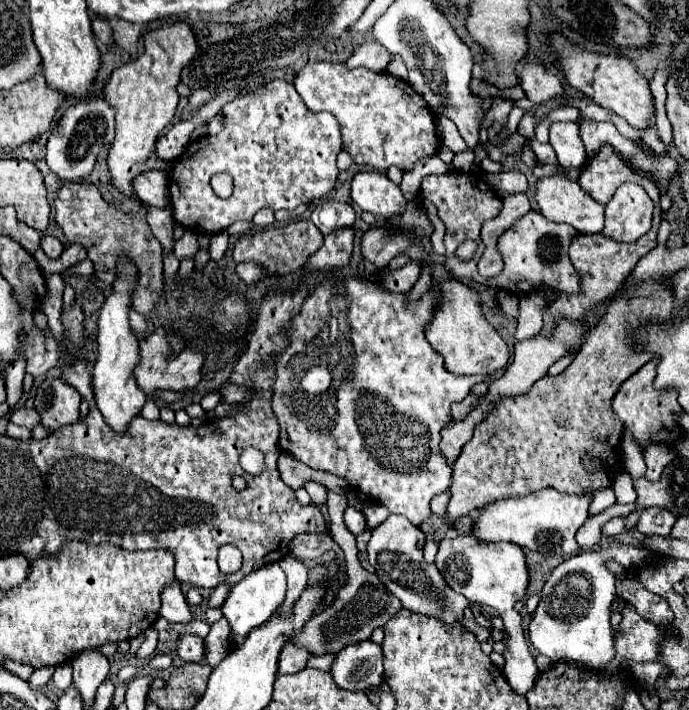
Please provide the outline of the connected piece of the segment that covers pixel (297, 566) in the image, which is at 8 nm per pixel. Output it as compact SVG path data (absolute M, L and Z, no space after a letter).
M285 557L285 559L279 561L279 565L287 575L287 595L285 595L285 601L281 603L281 607L275 613L287 615L287 613L293 613L293 605L301 597L309 577L307 577L307 567L295 557Z

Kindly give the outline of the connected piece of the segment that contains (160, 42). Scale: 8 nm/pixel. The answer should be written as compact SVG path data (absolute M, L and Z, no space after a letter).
M185 21L167 23L145 35L145 51L137 59L117 67L103 88L105 99L117 109L115 139L109 149L107 165L115 187L125 195L133 195L131 181L139 173L149 169L165 169L167 163L155 155L155 141L175 115L179 103L179 75L197 53L199 43L193 29Z

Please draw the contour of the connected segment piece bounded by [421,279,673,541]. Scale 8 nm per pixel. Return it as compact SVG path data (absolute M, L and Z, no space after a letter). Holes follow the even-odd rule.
M665 279L661 283L639 283L635 289L625 289L621 295L617 295L609 307L607 313L601 317L599 325L589 333L585 343L581 345L581 351L573 357L571 365L557 377L545 375L541 377L525 395L509 397L497 403L497 407L475 427L473 439L463 447L461 455L453 463L453 479L451 479L451 501L447 505L445 515L435 515L421 523L421 531L425 535L425 541L441 541L449 529L453 529L453 523L473 513L475 509L489 505L491 501L501 501L509 497L521 497L529 495L533 491L553 487L563 493L583 493L585 489L597 491L605 485L613 483L613 477L617 473L617 463L621 461L621 419L611 409L611 399L617 393L619 385L631 377L639 367L643 367L647 361L651 361L651 353L643 351L635 345L635 333L641 327L647 327L649 323L665 323L671 319L673 313L673 293L667 287ZM589 453L595 459L599 459L601 473L587 475L587 471L581 467L581 457Z

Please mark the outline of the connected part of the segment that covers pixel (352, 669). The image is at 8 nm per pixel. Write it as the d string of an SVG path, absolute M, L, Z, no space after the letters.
M359 641L341 649L331 667L331 675L343 689L365 691L383 683L383 649L375 641Z

